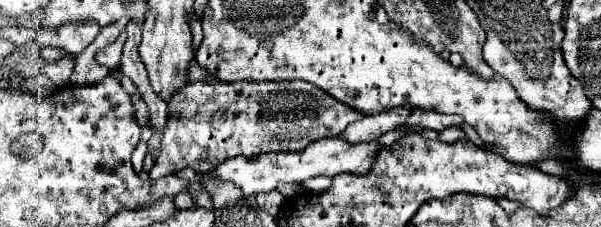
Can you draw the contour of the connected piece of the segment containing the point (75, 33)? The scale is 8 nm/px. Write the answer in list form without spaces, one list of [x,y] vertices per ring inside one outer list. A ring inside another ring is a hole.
[[[79,21],[79,23],[65,23],[57,31],[41,29],[37,31],[35,41],[39,47],[59,47],[71,55],[79,55],[99,33],[99,25],[95,21]]]

